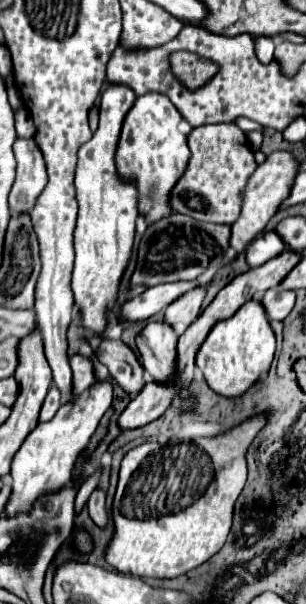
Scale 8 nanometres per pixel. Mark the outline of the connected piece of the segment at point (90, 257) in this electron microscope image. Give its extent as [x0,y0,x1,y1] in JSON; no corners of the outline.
[70,83,138,337]

